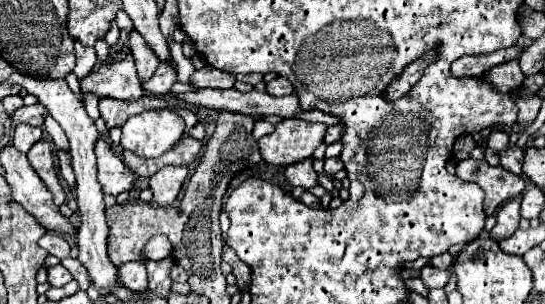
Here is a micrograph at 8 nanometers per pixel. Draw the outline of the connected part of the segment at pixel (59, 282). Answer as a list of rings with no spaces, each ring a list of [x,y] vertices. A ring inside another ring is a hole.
[[[55,265],[55,267],[49,267],[47,269],[47,281],[49,281],[51,287],[63,287],[71,279],[73,279],[71,273],[63,265]]]

